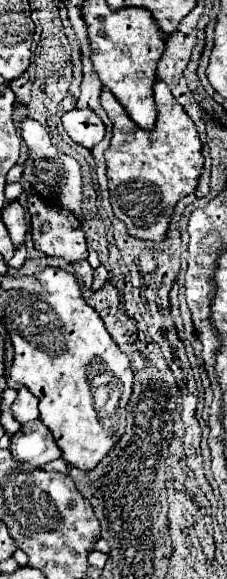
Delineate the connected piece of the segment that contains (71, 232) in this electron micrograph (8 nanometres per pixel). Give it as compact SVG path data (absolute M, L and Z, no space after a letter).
M34 191L28 193L28 211L32 215L32 241L44 255L58 255L68 263L88 257L86 239L80 221L66 209L50 209Z

